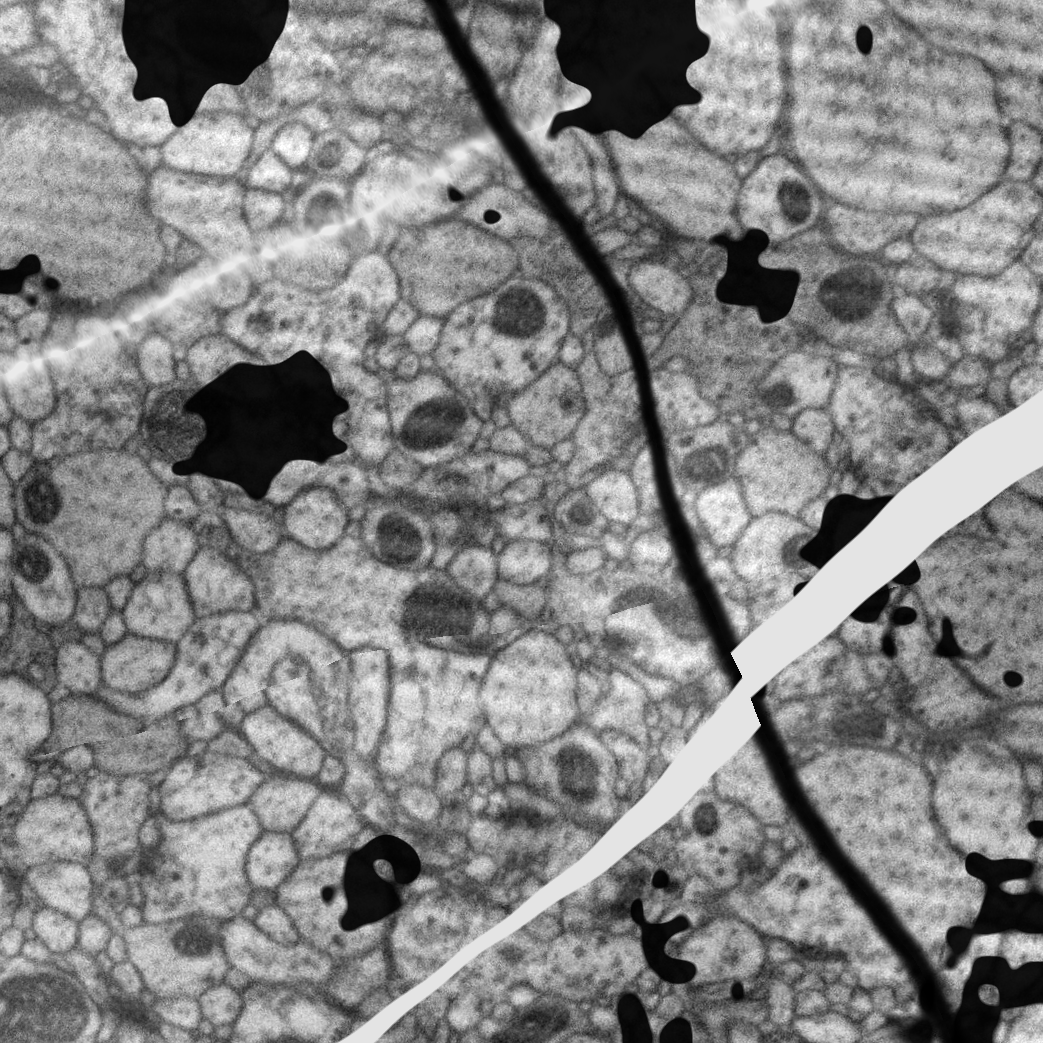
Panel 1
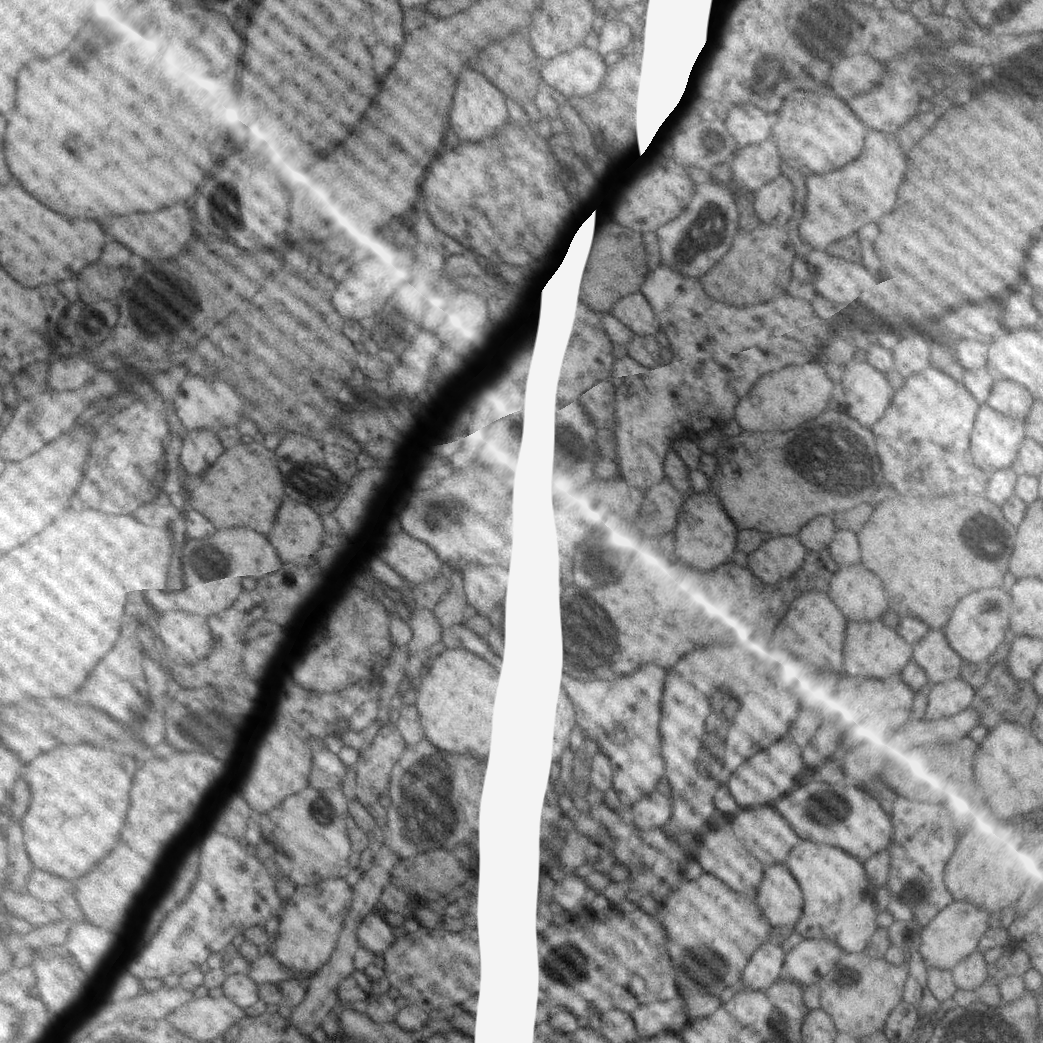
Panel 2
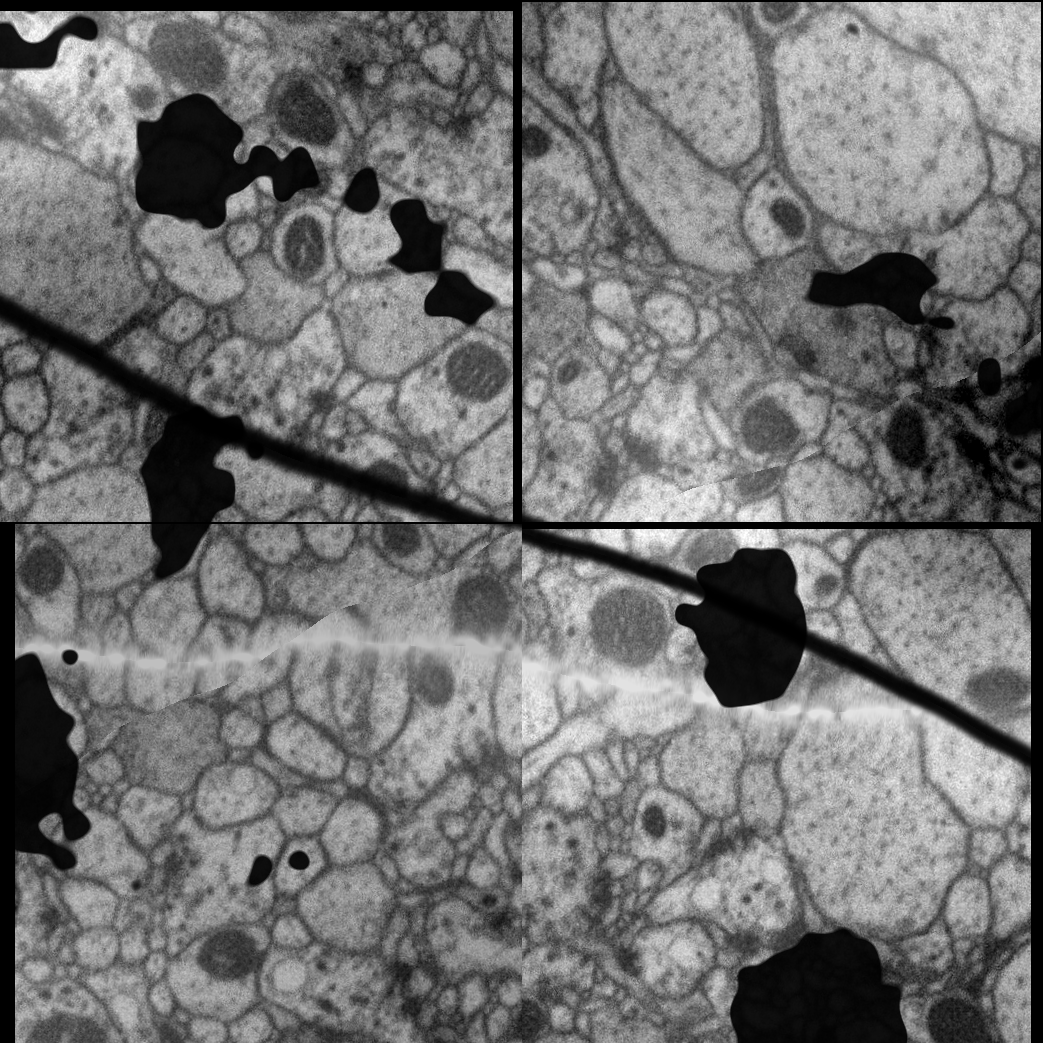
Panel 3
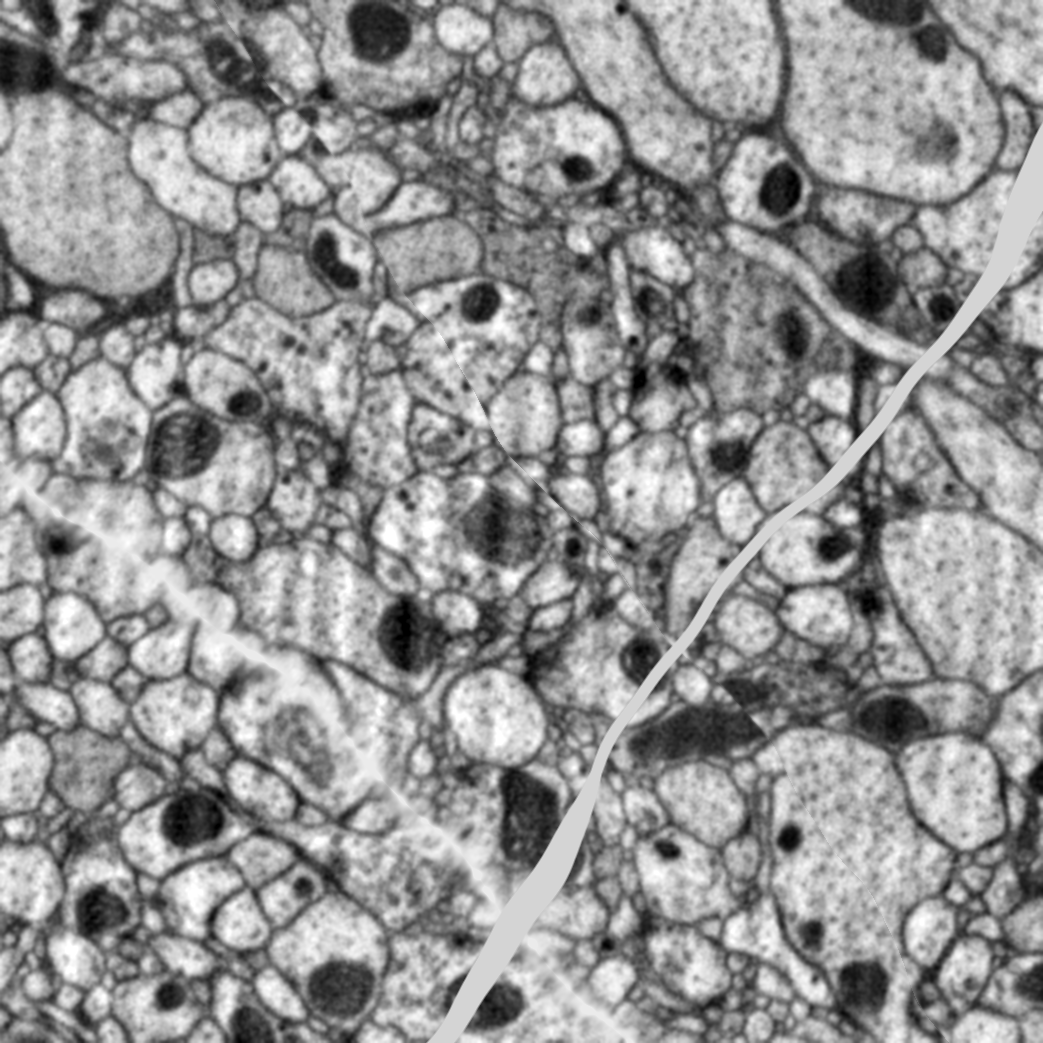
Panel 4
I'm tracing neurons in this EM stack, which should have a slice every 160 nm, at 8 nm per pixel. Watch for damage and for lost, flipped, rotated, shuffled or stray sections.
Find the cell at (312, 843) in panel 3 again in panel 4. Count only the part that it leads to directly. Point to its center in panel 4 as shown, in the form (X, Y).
(241, 926)

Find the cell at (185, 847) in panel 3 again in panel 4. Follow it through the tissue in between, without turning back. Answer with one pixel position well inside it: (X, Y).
(186, 898)

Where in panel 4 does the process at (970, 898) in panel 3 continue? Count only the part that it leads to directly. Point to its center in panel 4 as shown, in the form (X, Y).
(928, 931)

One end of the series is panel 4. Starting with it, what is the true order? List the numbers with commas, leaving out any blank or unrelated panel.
4, 2, 1, 3

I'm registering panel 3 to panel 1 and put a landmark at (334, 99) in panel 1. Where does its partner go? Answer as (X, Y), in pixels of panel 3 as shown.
(312, 128)

